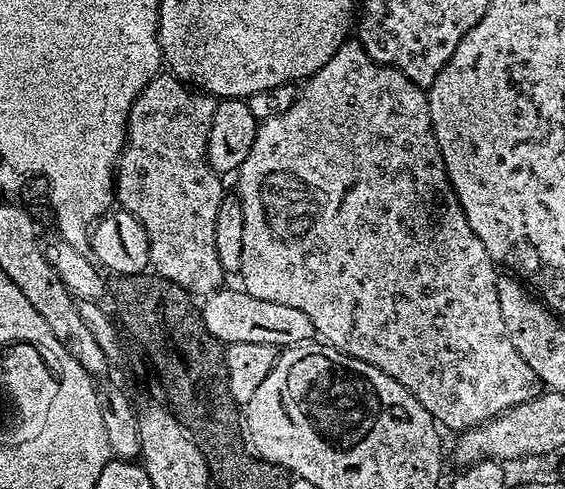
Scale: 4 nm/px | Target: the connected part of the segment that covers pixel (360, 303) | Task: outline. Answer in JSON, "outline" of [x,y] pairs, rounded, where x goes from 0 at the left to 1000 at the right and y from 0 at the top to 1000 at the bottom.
{"outline":[[[612,80],[600,96],[600,104],[593,104],[593,112],[579,121],[572,137],[565,137],[565,145],[540,160],[536,172],[524,184],[519,209],[508,227],[464,245],[457,254],[451,292],[444,292],[444,317],[437,317],[437,325],[427,335],[416,368],[419,368],[416,395],[425,403],[430,423],[430,530],[423,573],[428,575],[425,581],[432,597],[451,603],[451,611],[473,611],[480,620],[508,620],[508,628],[529,628],[529,636],[536,636],[536,644],[550,652],[556,675],[581,703],[591,706],[618,730],[671,751],[671,759],[713,783],[713,791],[720,791],[720,800],[727,800],[727,808],[742,816],[749,832],[756,832],[756,840],[775,871],[789,879],[791,875],[809,877],[807,881],[839,877],[844,869],[855,869],[887,845],[899,843],[901,836],[942,820],[952,808],[950,763],[936,748],[936,732],[922,726],[912,710],[896,667],[890,667],[890,685],[869,693],[858,714],[837,714],[837,722],[827,710],[784,714],[784,677],[777,681],[770,677],[766,611],[759,611],[759,587],[788,587],[791,575],[802,575],[802,550],[816,550],[816,542],[809,546],[809,538],[834,534],[834,505],[841,521],[841,509],[853,509],[855,497],[848,481],[841,481],[841,472],[834,468],[834,456],[827,452],[827,440],[812,415],[809,393],[795,370],[784,317],[766,274],[754,184],[743,174],[727,170],[727,162],[720,162],[720,153],[713,153],[704,141],[657,123],[637,84]]]}

